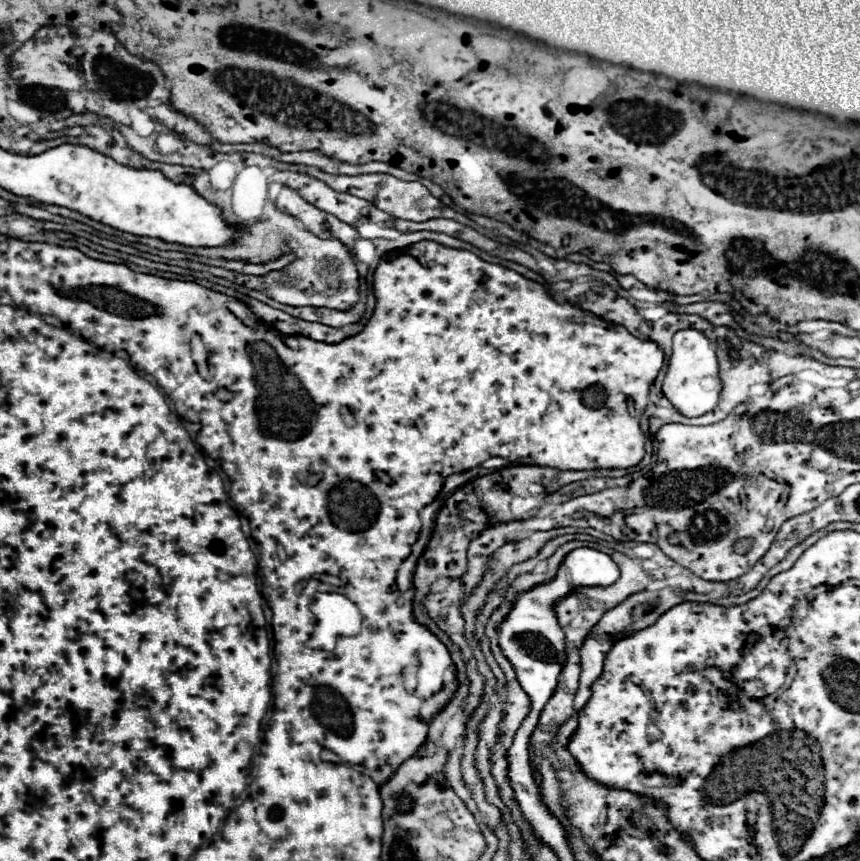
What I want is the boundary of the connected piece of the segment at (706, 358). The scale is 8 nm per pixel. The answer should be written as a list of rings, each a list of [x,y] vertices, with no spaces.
[[[678,330],[674,334],[674,350],[670,356],[668,372],[664,378],[664,396],[676,406],[676,410],[684,416],[702,416],[710,412],[720,394],[720,378],[718,378],[718,360],[716,360],[716,344],[710,342],[698,330]]]

